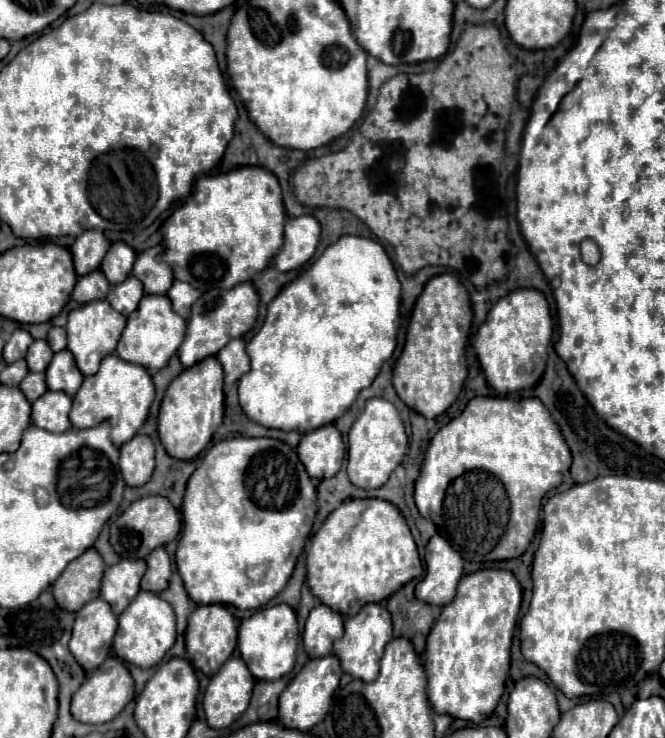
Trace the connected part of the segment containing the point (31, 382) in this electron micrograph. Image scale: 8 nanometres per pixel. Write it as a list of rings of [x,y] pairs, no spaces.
[[[29,372],[23,382],[19,384],[19,388],[23,390],[23,394],[27,396],[29,402],[35,402],[41,394],[47,392],[47,384],[45,384],[45,374],[33,374]]]

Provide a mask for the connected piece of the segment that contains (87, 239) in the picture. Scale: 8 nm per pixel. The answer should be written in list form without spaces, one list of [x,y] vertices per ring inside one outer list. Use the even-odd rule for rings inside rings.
[[[85,230],[79,238],[75,238],[71,246],[71,254],[77,276],[97,270],[107,250],[109,250],[109,240],[103,236],[101,230]]]

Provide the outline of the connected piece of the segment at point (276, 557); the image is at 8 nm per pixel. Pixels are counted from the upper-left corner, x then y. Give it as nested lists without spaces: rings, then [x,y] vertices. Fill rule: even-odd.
[[[243,436],[217,442],[189,478],[181,508],[183,534],[177,544],[175,562],[189,598],[195,604],[233,604],[241,610],[257,610],[267,604],[285,588],[289,576],[293,574],[295,562],[313,528],[315,512],[315,484],[291,446],[275,438]],[[251,564],[267,566],[267,574],[259,584],[253,584],[245,572]]]

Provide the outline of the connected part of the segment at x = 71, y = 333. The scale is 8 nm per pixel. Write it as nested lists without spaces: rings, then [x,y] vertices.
[[[93,300],[89,304],[83,304],[69,312],[69,322],[65,326],[67,330],[67,348],[73,352],[75,362],[79,370],[89,376],[99,370],[99,362],[103,356],[113,354],[115,346],[121,338],[121,332],[125,328],[125,316],[119,314],[107,300]]]

